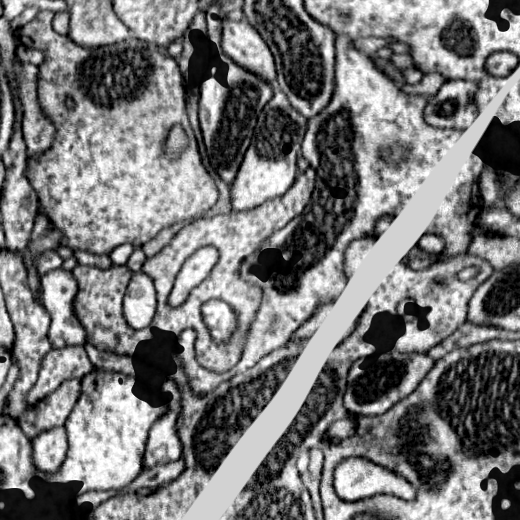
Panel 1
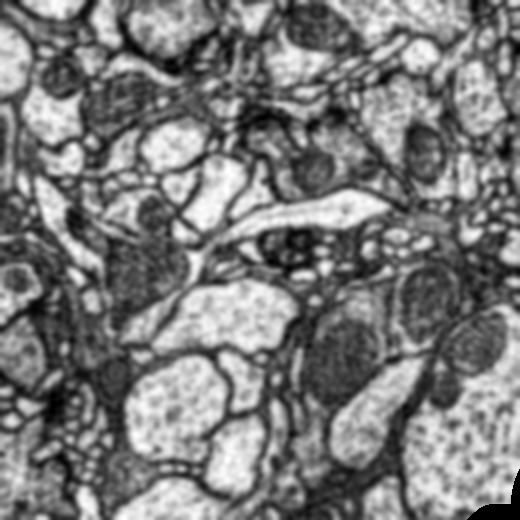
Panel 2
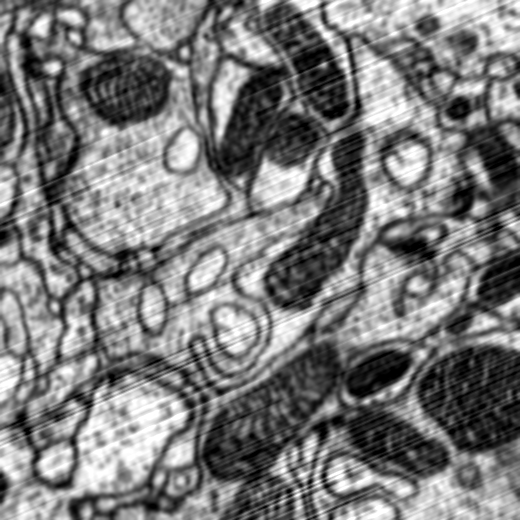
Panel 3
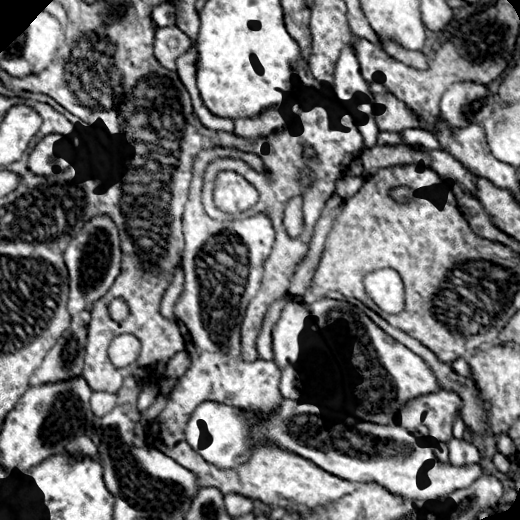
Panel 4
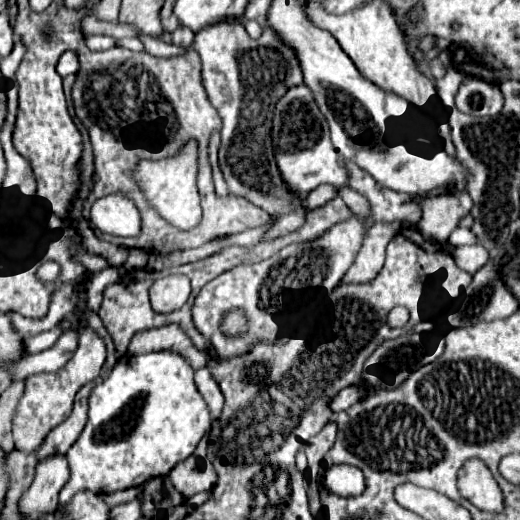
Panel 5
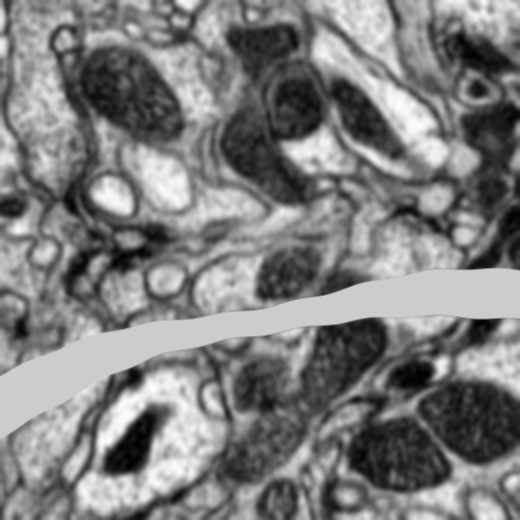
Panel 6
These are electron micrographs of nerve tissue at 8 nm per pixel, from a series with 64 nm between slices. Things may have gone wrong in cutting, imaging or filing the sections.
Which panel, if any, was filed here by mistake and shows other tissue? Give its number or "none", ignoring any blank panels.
2

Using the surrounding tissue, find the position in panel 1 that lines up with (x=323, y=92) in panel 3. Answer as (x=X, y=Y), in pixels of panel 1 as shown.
(x=306, y=79)

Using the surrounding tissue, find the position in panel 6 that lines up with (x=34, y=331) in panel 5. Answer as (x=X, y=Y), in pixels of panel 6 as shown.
(x=30, y=311)

